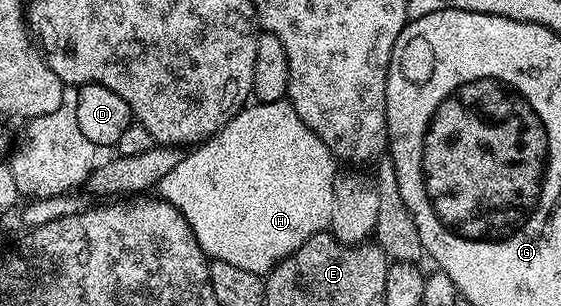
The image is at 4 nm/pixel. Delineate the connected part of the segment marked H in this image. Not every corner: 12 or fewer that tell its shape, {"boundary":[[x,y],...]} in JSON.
{"boundary":[[291,102],[237,110],[158,194],[264,276],[329,229],[338,160]]}

